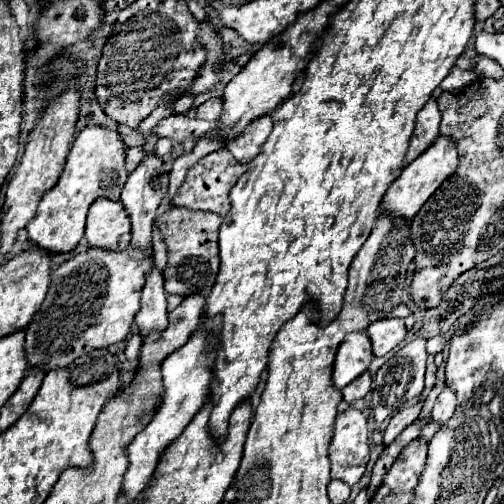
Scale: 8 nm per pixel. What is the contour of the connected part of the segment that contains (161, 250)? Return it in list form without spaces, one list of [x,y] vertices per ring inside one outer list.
[[[153,225],[153,249],[154,249],[154,262],[156,262],[156,266],[158,268],[164,268],[164,264],[167,262],[167,249],[166,245],[162,243],[162,239],[160,236],[160,231],[158,227]]]

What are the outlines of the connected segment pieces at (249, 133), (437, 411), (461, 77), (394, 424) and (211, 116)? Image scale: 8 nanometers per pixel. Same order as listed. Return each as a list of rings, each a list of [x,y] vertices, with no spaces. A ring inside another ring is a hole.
[[[269,115],[250,124],[240,135],[229,140],[226,148],[236,156],[238,162],[250,162],[266,142],[273,129],[273,120]]]
[[[444,386],[444,390],[440,392],[440,396],[438,396],[436,404],[434,404],[432,420],[442,426],[442,424],[446,424],[452,418],[454,410],[456,410],[456,394],[448,386]]]
[[[452,68],[452,72],[442,80],[440,88],[444,92],[458,92],[474,80],[476,80],[476,72],[472,72],[472,70],[468,72],[468,70],[462,70],[462,68]]]
[[[418,402],[414,406],[408,406],[408,408],[402,408],[400,412],[396,412],[394,418],[390,418],[388,428],[384,430],[384,442],[390,444],[406,426],[410,426],[412,422],[416,422],[416,418],[420,416],[422,408],[424,408],[424,402]]]
[[[210,98],[208,102],[196,106],[196,114],[198,114],[198,118],[202,118],[202,120],[218,120],[218,118],[220,118],[220,112],[222,112],[220,98]]]

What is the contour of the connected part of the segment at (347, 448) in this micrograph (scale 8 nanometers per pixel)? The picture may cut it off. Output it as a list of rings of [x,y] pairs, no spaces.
[[[348,408],[340,412],[334,426],[334,438],[330,442],[332,478],[356,486],[366,472],[370,460],[370,442],[366,418],[360,410]]]

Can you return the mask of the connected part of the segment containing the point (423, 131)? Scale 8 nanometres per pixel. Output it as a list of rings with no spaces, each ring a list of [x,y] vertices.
[[[430,98],[426,102],[426,106],[418,112],[416,118],[416,128],[410,140],[410,148],[408,154],[404,158],[404,164],[410,164],[412,160],[416,160],[428,146],[432,146],[436,142],[438,134],[438,126],[440,126],[440,110],[434,98]]]

